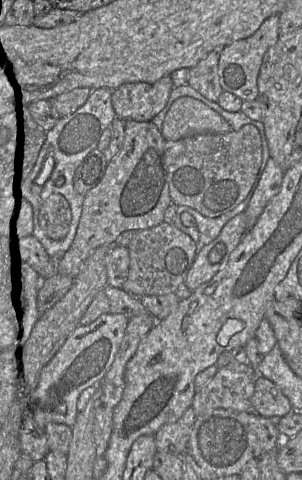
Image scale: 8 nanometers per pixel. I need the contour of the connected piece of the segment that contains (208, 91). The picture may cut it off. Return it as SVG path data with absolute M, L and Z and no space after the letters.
M216 47L188 73L187 85L212 102L217 102L223 92L218 77L218 60L222 48Z

